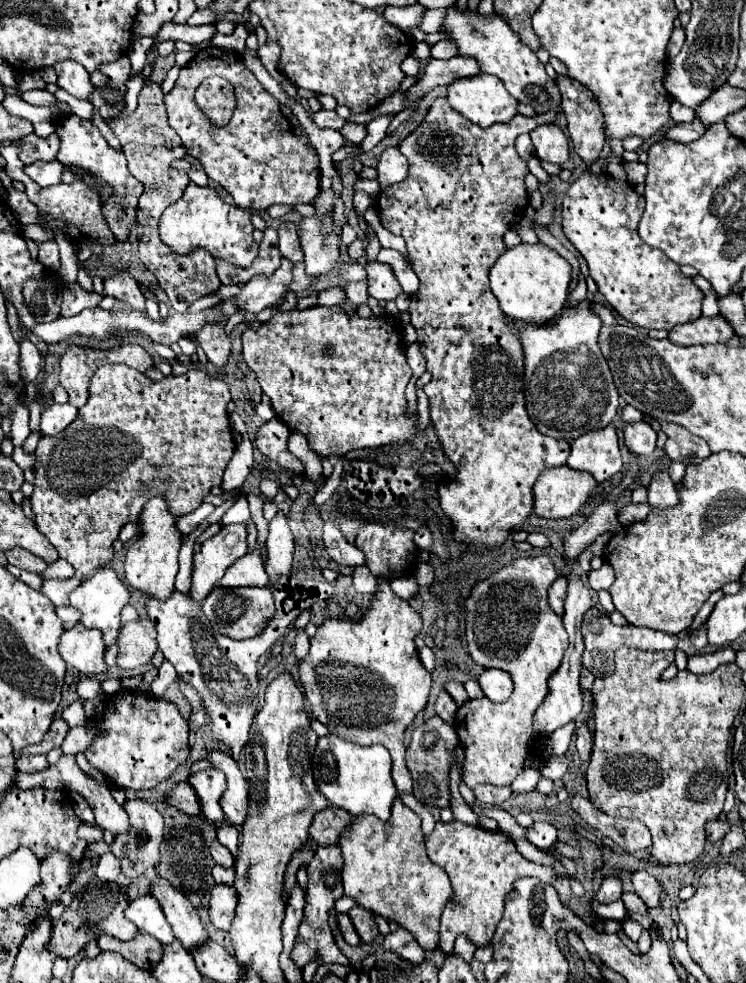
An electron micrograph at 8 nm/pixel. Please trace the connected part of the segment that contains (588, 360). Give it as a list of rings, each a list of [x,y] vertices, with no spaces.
[[[584,300],[576,312],[570,314],[570,310],[564,310],[546,326],[520,328],[526,358],[526,410],[542,434],[572,442],[584,432],[604,428],[612,422],[620,396],[596,342],[600,326],[600,318],[590,312],[590,304]]]

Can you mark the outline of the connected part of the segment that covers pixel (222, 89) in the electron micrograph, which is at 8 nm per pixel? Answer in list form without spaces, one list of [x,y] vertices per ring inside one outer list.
[[[219,76],[206,78],[195,92],[195,101],[214,128],[230,122],[236,108],[234,87]]]

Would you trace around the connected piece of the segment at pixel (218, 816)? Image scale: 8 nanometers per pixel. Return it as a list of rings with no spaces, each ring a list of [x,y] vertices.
[[[208,768],[202,772],[196,772],[188,778],[188,782],[192,784],[192,788],[196,790],[198,798],[200,798],[200,806],[202,806],[202,814],[210,820],[222,820],[224,818],[224,810],[220,806],[220,798],[224,794],[226,784],[226,776],[220,770]]]

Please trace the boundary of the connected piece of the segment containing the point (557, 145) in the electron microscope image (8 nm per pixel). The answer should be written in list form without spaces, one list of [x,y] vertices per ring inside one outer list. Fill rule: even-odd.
[[[542,124],[530,132],[530,138],[540,160],[564,164],[570,158],[568,138],[564,136],[558,124]]]

